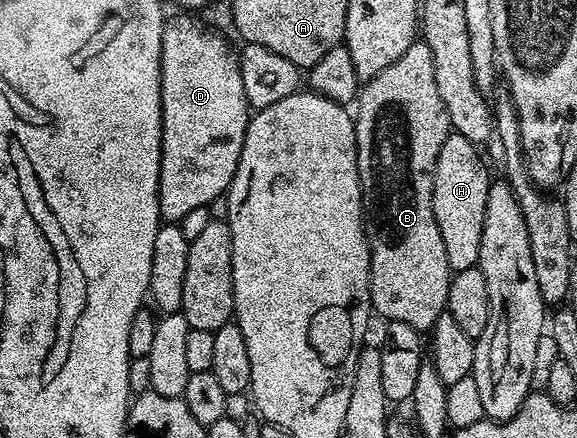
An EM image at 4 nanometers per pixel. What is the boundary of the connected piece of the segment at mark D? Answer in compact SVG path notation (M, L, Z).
M174 18L162 28L162 159L160 160L160 184L158 199L160 200L161 221L166 224L178 224L188 212L195 208L213 207L214 201L221 199L229 190L236 176L236 168L240 164L240 152L244 148L244 136L250 123L252 111L244 96L244 80L240 80L240 64L235 47L230 47L214 30L209 30L202 22L194 18Z

